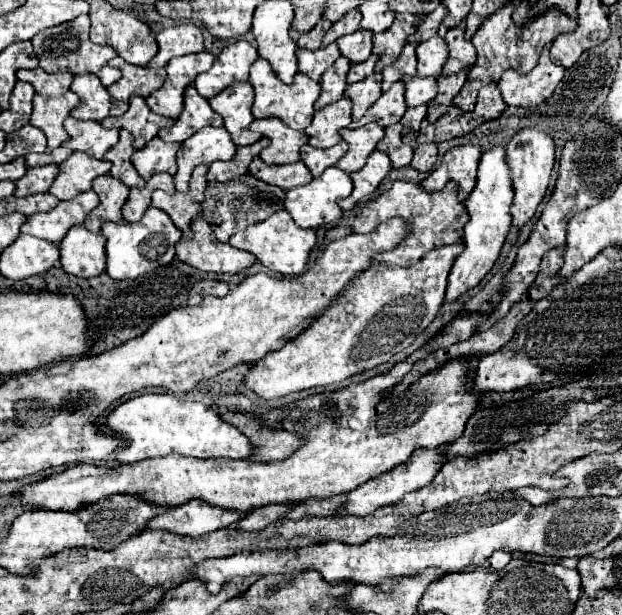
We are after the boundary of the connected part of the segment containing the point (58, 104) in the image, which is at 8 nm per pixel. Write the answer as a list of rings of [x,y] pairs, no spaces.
[[[66,92],[64,96],[50,98],[50,96],[34,96],[34,112],[30,116],[30,124],[40,128],[46,138],[48,146],[46,152],[52,152],[60,144],[64,144],[70,136],[66,134],[62,122],[70,114],[72,108],[78,106],[78,96],[74,92]]]

